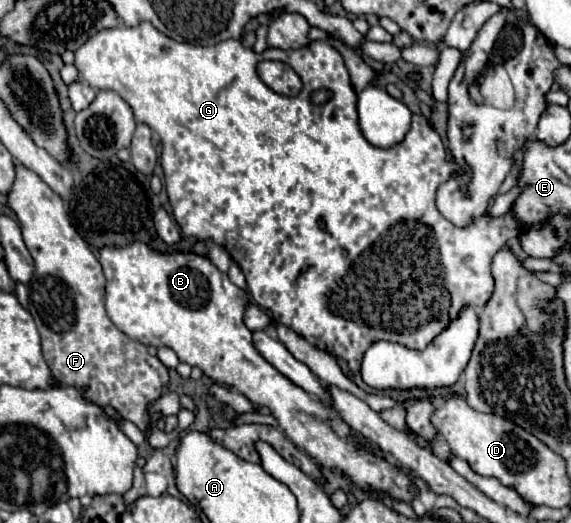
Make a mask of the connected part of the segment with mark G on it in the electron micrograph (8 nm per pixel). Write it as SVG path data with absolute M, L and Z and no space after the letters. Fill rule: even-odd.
M140 22L138 26L116 26L108 28L104 32L98 32L92 36L92 40L86 40L84 46L80 46L74 52L74 66L78 68L78 76L84 78L94 90L114 90L118 92L132 108L136 122L148 124L152 130L160 134L162 144L162 168L166 178L166 190L170 198L170 206L174 212L174 218L180 226L180 230L186 236L196 236L200 240L212 238L222 248L228 248L232 260L242 268L250 294L254 302L266 310L272 312L274 322L284 324L298 332L304 340L314 344L320 350L326 350L334 354L336 358L342 358L348 362L350 370L360 370L360 358L364 350L376 342L376 340L390 340L400 342L408 348L424 350L452 320L458 316L458 312L466 304L484 306L494 290L494 278L490 274L492 256L510 240L520 236L520 222L514 218L512 212L506 212L504 216L490 218L482 216L480 220L470 222L466 228L456 228L452 222L448 222L436 208L436 190L442 182L446 182L454 172L458 172L458 166L452 160L446 160L444 144L438 136L438 132L426 122L422 114L416 114L412 118L410 132L402 140L402 144L394 148L376 148L366 142L366 138L360 132L358 126L358 112L356 112L356 92L350 84L348 70L344 66L344 60L340 52L326 44L324 40L314 40L308 46L300 50L278 50L278 48L266 48L262 54L256 54L248 48L244 48L238 40L224 40L214 46L194 46L176 42L168 36L164 36L160 30L156 30L150 22ZM262 60L282 60L288 64L302 80L302 90L298 96L282 96L276 94L272 88L268 88L260 76L256 74L256 66ZM318 88L328 88L334 92L332 100L316 106L310 102L310 94Z

